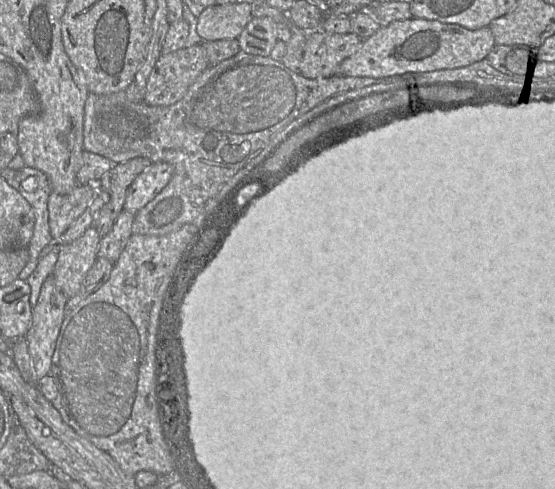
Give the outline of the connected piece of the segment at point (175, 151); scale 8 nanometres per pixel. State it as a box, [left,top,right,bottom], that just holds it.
[84,50,517,236]

